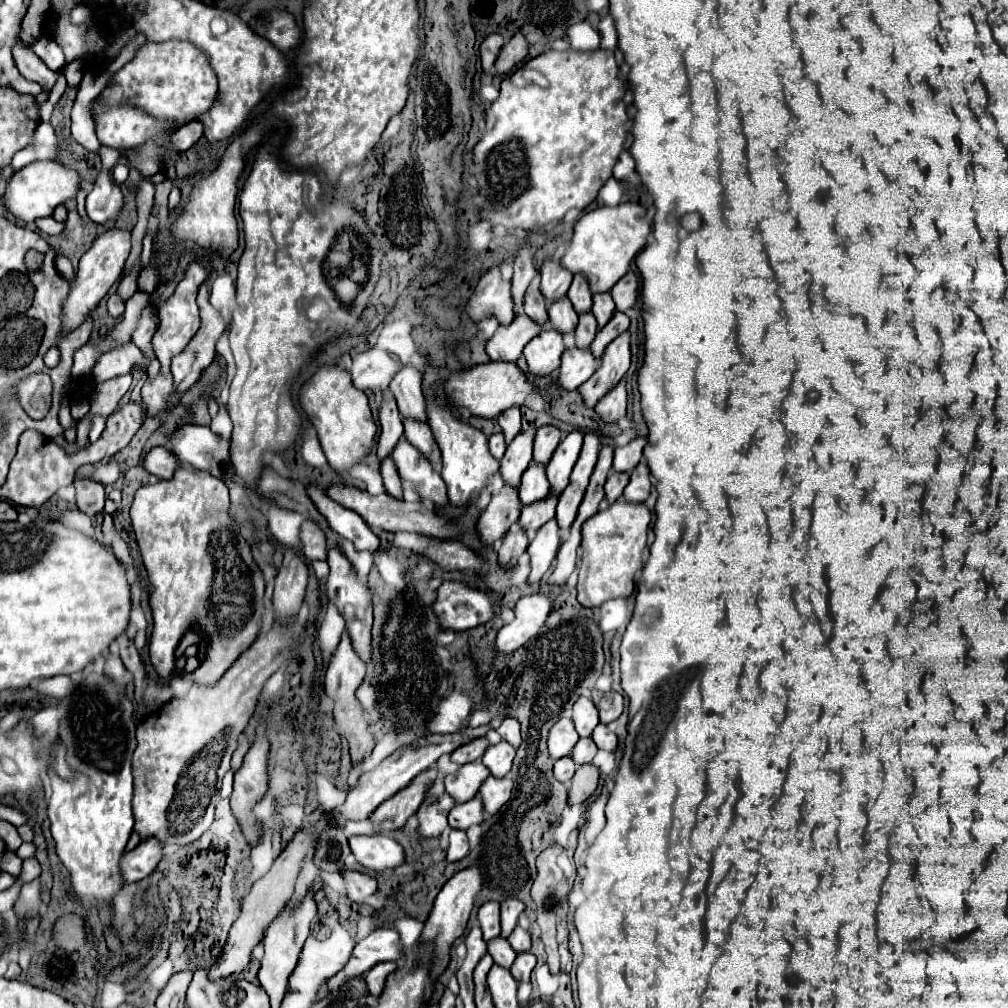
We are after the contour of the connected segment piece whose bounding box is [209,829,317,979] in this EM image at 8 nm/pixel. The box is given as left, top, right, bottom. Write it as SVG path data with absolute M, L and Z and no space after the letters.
M309 829L303 833L297 833L293 837L293 841L283 849L283 853L275 859L273 867L259 879L253 883L249 895L245 897L243 905L241 905L241 915L237 917L237 921L231 927L229 939L223 947L221 957L217 959L217 963L209 969L209 979L221 979L221 977L231 977L235 973L241 973L249 961L251 961L251 951L253 947L263 939L263 931L269 927L269 923L281 913L281 909L285 907L285 903L289 901L289 897L293 895L293 887L295 887L295 879L299 875L301 869L301 861L305 859L305 855L309 853L311 847L315 847L315 837L317 831Z

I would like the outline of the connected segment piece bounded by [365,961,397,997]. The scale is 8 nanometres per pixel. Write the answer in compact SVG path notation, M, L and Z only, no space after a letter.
M387 961L387 963L377 963L373 969L367 971L365 981L367 981L369 993L371 993L373 997L379 997L379 995L381 995L383 987L385 987L385 979L387 979L395 969L397 969L397 965L391 963L391 961Z

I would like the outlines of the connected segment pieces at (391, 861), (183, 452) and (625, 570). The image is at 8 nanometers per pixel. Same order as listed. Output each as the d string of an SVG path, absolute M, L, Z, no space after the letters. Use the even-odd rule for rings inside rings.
M361 835L349 841L351 851L359 857L359 863L371 871L387 871L405 863L403 847L387 835Z
M183 425L171 437L171 451L183 465L205 469L225 481L225 463L229 461L229 441L215 435L209 427Z
M645 463L637 465L631 473L631 481L623 491L623 497L617 503L609 505L605 511L599 511L583 525L581 539L581 569L577 585L577 601L583 607L599 607L601 603L617 597L629 597L635 589L635 573L643 567L641 551L647 545L647 527L651 521L649 509L643 505L651 493L649 467ZM629 501L629 503L625 503Z

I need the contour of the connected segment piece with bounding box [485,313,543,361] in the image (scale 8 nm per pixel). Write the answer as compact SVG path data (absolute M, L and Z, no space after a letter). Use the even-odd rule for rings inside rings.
M525 313L517 315L509 327L499 327L493 337L487 341L485 351L491 361L517 361L523 347L541 333L543 327L537 327Z

